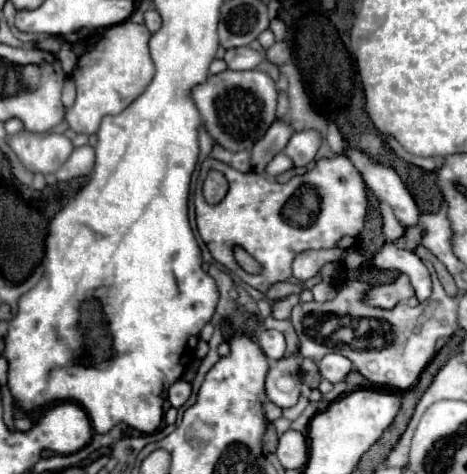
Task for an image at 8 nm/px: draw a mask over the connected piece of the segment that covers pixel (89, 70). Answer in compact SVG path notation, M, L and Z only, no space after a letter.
M122 21L108 27L104 35L78 59L78 65L72 73L76 83L76 101L66 111L66 121L76 133L96 133L104 115L114 115L126 109L154 77L154 63L150 61L148 51L150 31L146 25Z

